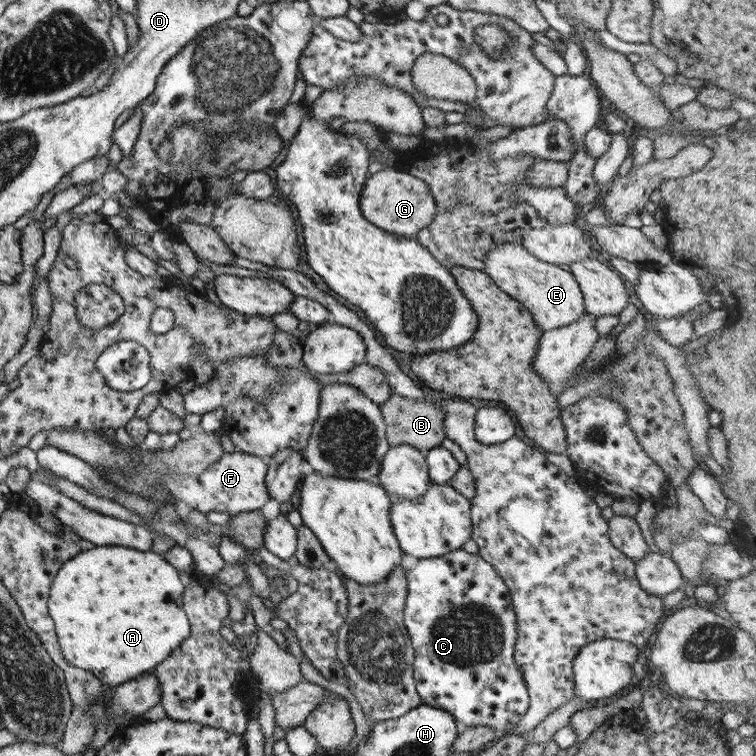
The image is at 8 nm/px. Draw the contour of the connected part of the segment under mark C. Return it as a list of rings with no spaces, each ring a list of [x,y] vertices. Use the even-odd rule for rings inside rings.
[[[459,548],[449,551],[449,553],[445,553],[445,555],[419,559],[413,568],[407,570],[407,594],[402,610],[402,622],[409,635],[410,643],[412,644],[412,676],[415,681],[415,688],[420,704],[446,710],[460,728],[489,726],[498,736],[510,733],[519,723],[519,720],[525,715],[530,701],[521,671],[517,663],[513,661],[513,644],[515,644],[515,636],[517,636],[517,631],[515,631],[517,621],[515,621],[515,611],[513,611],[511,604],[509,589],[505,586],[502,578],[496,573],[496,570],[477,553],[471,554]]]

